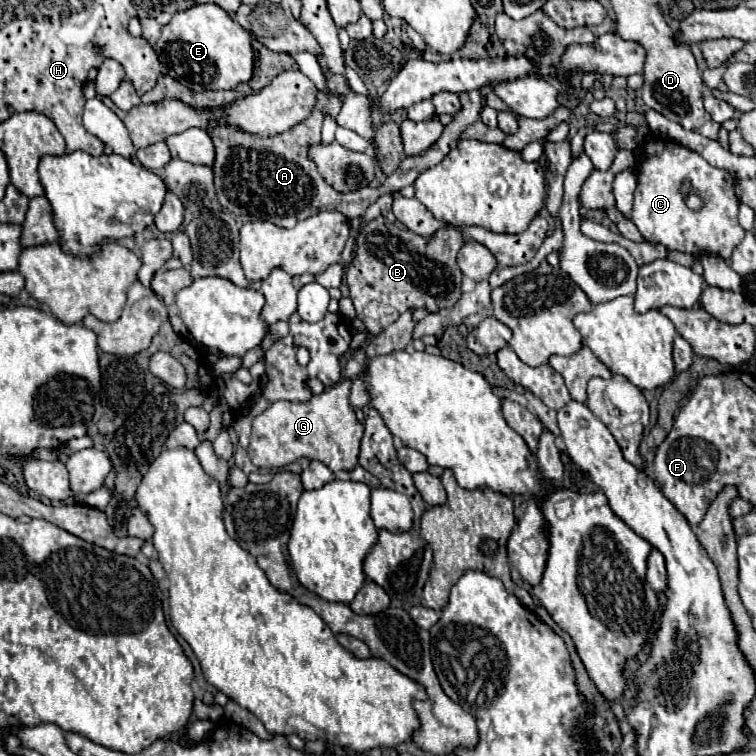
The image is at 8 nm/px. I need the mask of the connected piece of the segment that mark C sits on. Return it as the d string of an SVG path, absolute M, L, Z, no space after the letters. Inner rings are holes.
M655 136L647 138L647 142L643 142L643 150L645 150L645 162L639 166L639 176L637 176L637 190L635 190L635 202L633 202L633 222L639 228L639 232L643 234L643 238L647 242L655 242L655 244L663 244L667 250L679 250L679 252L687 252L693 256L701 256L701 254L713 254L713 256L721 256L723 260L729 262L731 252L735 250L735 246L743 240L745 230L739 226L739 200L735 196L735 178L721 168L711 166L701 154L679 146L675 142L669 140L655 140ZM683 180L689 180L693 184L693 188L705 198L705 206L701 210L689 210L683 202L683 196L679 192L679 184Z

